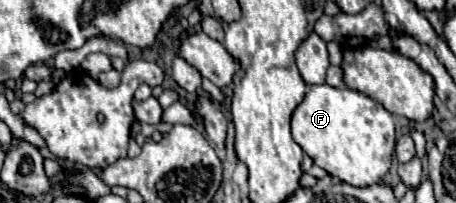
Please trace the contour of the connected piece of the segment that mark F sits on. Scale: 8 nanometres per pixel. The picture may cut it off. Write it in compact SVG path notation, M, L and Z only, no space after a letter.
M310 85L304 101L292 115L292 137L318 167L354 187L380 183L392 167L396 145L392 113L378 101L348 87L334 89L330 85Z

